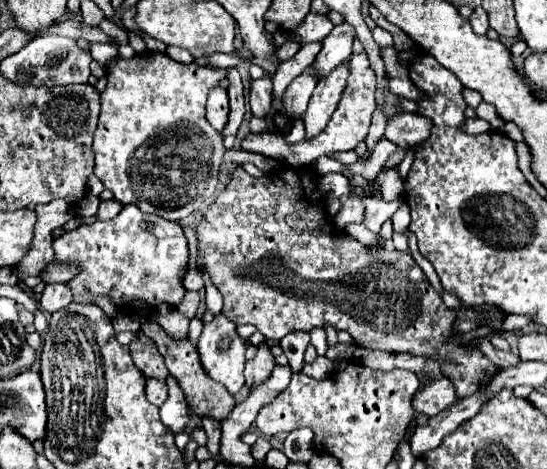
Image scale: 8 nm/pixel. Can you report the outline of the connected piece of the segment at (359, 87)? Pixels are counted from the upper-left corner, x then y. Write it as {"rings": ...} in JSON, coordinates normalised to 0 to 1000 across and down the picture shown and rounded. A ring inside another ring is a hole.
{"rings":[[[662,107],[658,115],[651,115],[651,111],[640,115],[640,124],[636,124],[636,149],[640,149],[640,162],[636,162],[633,188],[625,196],[625,209],[618,217],[618,230],[607,243],[600,269],[592,273],[585,290],[578,290],[574,299],[563,299],[563,303],[527,307],[527,303],[519,303],[519,294],[516,294],[512,281],[483,281],[475,290],[453,286],[450,299],[442,303],[442,316],[446,320],[461,320],[461,324],[475,324],[475,328],[505,337],[505,341],[516,341],[516,345],[523,345],[530,354],[559,354],[559,350],[574,345],[581,333],[611,328],[618,320],[644,320],[644,316],[651,316],[651,307],[658,307],[669,294],[673,273],[676,273],[680,239],[687,235],[684,196],[687,196],[687,171],[691,166],[687,166],[687,154],[676,141],[669,107]]]}

